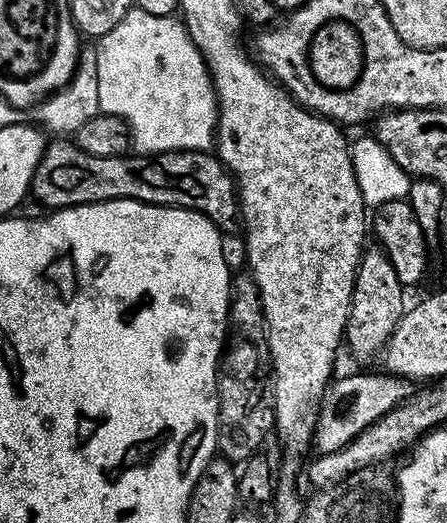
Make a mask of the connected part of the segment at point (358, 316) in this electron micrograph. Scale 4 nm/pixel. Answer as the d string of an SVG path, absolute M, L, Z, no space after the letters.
M378 245L368 246L357 265L357 277L353 285L353 301L347 318L345 347L351 350L355 359L371 359L380 354L390 341L390 335L397 329L405 312L403 305L405 288L397 281L397 273L390 263L389 257Z

